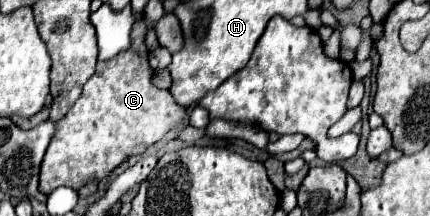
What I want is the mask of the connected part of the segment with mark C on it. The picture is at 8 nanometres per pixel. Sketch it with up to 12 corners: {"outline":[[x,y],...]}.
{"outline":[[144,22],[56,122],[40,192],[80,190],[182,128]]}

